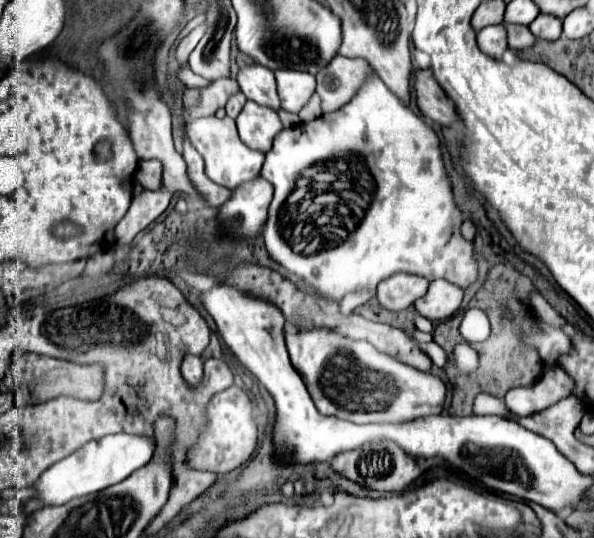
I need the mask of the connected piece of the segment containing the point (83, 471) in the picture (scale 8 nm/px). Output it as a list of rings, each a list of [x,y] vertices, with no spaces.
[[[128,433],[106,435],[98,441],[90,441],[84,447],[80,447],[76,453],[48,467],[38,477],[38,481],[32,487],[34,499],[42,501],[44,505],[64,505],[70,499],[98,493],[114,483],[124,481],[136,469],[144,467],[152,459],[152,451],[154,451],[154,445],[148,437],[138,437],[138,435],[128,435]]]

